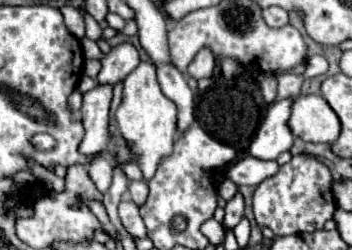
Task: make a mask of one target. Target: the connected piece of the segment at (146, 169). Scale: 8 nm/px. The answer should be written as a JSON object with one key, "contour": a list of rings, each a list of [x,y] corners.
{"contour":[[[150,60],[140,62],[126,76],[122,102],[116,110],[116,122],[126,142],[130,142],[132,150],[138,154],[138,166],[144,178],[152,180],[160,158],[172,154],[172,146],[176,138],[176,104],[170,98],[164,98],[156,78],[156,66]]]}

